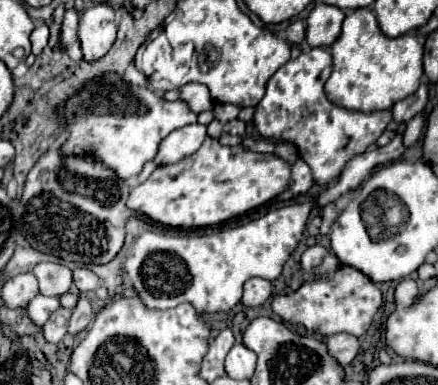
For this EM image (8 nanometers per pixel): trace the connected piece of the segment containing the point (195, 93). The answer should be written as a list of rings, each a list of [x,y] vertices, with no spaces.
[[[188,83],[188,85],[184,85],[182,89],[168,91],[168,93],[164,93],[164,99],[166,99],[166,101],[182,99],[182,101],[186,101],[186,103],[190,105],[190,109],[192,109],[194,113],[202,113],[202,111],[212,109],[210,93],[208,93],[206,85],[202,85],[202,83]]]

